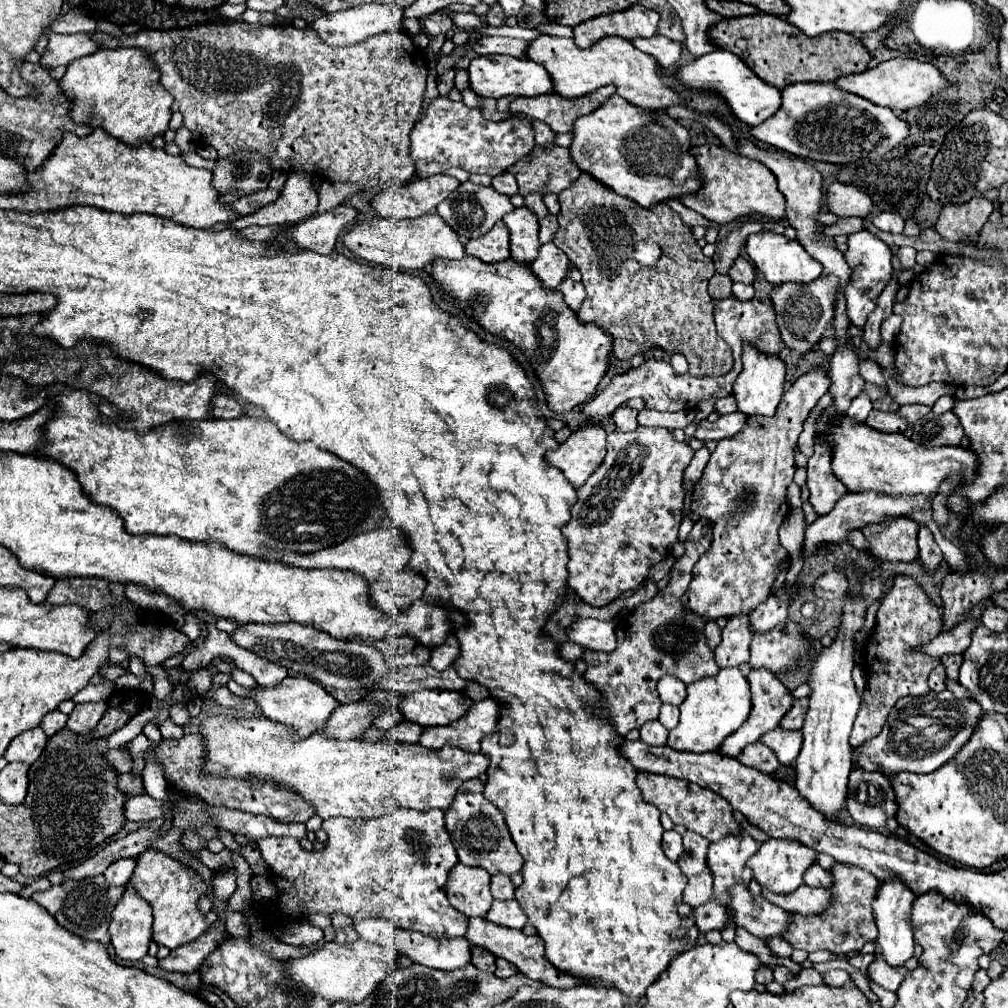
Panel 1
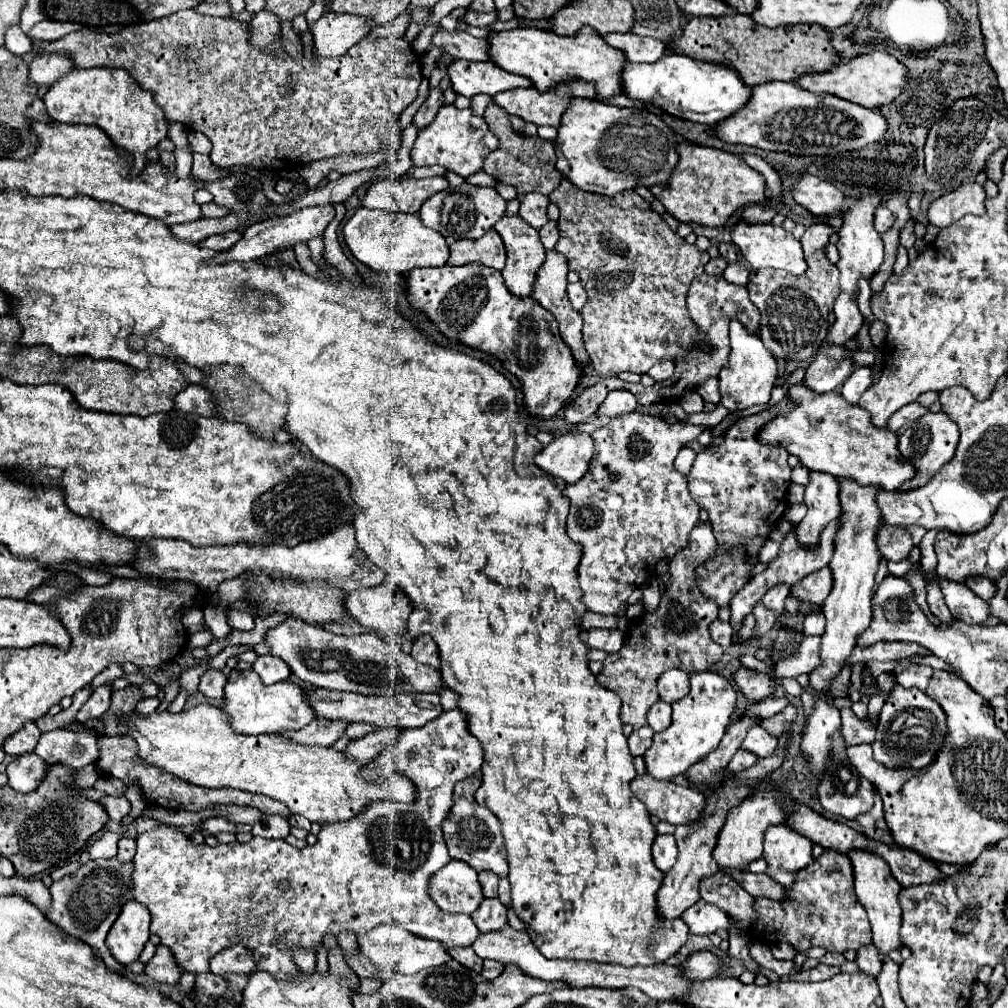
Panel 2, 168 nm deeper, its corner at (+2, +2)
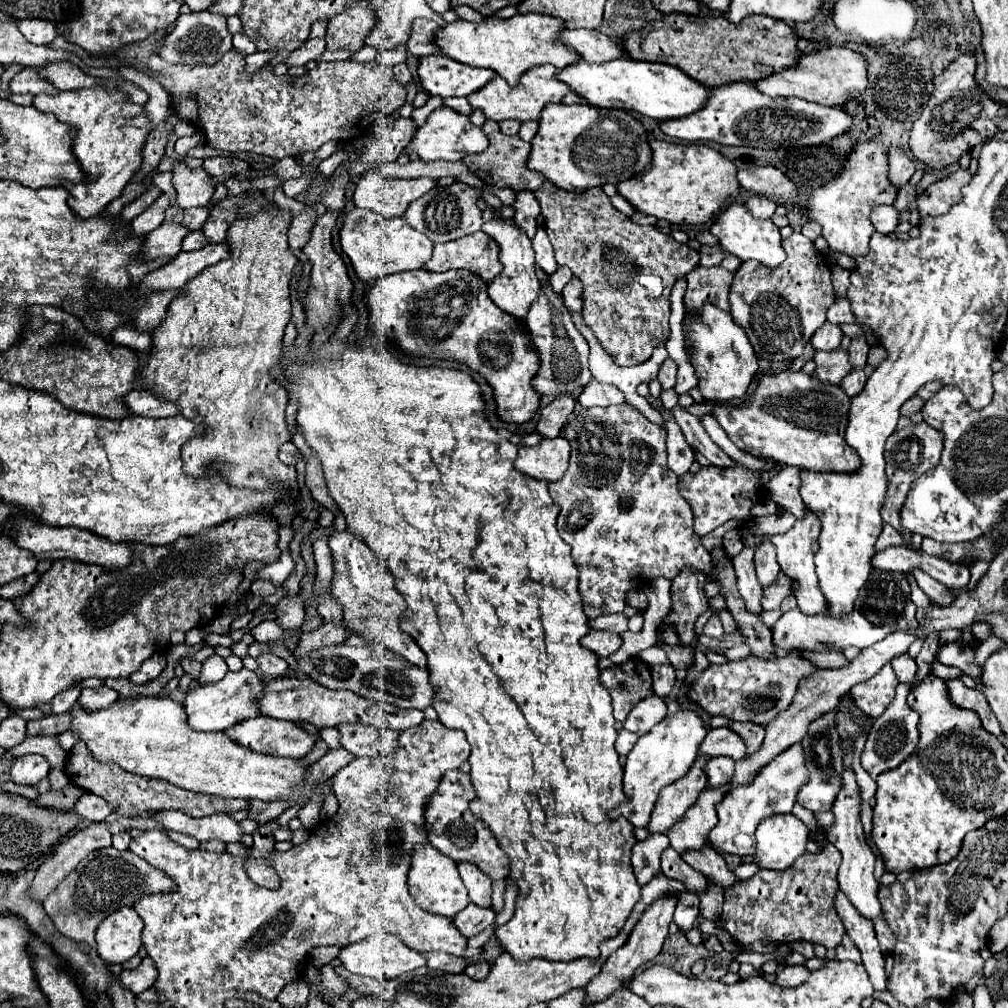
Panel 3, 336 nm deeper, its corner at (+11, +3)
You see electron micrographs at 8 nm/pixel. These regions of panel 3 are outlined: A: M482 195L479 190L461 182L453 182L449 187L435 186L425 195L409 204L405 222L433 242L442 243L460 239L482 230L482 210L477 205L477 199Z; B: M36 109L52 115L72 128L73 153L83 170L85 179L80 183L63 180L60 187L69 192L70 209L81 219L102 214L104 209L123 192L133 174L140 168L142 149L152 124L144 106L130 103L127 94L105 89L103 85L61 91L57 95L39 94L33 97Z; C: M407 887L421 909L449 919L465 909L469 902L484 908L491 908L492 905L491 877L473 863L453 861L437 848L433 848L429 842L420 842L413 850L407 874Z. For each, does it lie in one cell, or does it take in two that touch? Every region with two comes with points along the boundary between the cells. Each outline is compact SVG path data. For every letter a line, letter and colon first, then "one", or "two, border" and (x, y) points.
A: one
B: one
C: two, border (457, 862), (456, 869), (466, 888), (470, 901)

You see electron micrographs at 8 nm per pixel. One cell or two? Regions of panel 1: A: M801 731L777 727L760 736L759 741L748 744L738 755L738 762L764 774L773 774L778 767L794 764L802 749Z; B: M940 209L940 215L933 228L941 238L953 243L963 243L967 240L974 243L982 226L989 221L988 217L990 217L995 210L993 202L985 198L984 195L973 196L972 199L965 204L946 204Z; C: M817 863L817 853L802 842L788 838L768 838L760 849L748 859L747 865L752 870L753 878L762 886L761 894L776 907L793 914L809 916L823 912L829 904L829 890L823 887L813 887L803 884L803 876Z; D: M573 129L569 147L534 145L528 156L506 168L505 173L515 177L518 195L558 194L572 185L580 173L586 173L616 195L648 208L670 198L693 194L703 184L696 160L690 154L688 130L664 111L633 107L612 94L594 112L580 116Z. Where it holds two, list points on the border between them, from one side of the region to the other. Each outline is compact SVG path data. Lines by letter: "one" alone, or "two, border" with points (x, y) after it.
A: two, border (758, 741), (763, 743), (775, 755), (780, 765)
B: one
C: two, border (802, 884), (793, 891), (788, 892), (777, 892), (769, 890), (765, 886), (762, 887)
D: two, border (569, 147), (568, 155), (581, 172)

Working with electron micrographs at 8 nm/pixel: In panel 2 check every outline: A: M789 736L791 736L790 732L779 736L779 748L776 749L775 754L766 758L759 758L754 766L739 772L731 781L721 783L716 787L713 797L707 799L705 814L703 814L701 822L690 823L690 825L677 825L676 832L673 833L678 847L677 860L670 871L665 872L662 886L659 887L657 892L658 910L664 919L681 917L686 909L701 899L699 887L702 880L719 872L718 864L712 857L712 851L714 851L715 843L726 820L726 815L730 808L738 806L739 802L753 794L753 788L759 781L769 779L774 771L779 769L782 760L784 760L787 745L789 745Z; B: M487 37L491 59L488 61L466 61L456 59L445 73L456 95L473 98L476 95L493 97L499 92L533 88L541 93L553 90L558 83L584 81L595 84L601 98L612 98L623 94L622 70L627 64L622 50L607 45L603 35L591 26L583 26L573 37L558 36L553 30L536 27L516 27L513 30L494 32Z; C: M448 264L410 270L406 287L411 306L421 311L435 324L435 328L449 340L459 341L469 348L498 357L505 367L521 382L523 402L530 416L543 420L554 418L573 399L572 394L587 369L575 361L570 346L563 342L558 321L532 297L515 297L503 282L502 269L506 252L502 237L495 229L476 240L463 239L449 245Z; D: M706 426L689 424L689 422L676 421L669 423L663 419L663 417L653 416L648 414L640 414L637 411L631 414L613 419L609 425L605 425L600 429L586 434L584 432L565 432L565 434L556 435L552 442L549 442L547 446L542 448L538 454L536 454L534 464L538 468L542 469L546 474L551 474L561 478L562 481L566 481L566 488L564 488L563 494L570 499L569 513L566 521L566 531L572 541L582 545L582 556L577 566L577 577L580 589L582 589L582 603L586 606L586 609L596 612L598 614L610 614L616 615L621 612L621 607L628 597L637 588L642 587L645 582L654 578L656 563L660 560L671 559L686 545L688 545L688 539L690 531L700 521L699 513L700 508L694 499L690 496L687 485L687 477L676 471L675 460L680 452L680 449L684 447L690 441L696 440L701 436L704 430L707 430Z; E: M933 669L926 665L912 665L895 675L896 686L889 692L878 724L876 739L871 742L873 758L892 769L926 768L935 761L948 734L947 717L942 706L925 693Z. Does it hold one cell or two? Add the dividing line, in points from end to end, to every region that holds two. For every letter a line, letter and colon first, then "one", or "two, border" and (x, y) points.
A: one
B: two, border (491, 58), (511, 73), (524, 75), (533, 86)
C: two, border (448, 264), (450, 263), (454, 266), (477, 261), (501, 270)
D: two, border (591, 435), (594, 448), (589, 466), (581, 478), (567, 485)
E: two, border (896, 686), (914, 687), (924, 691)

